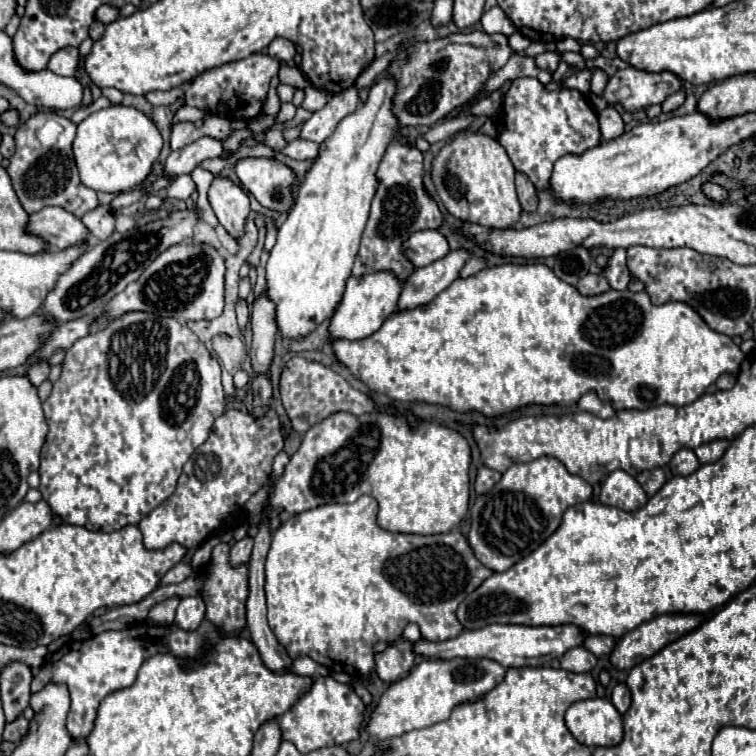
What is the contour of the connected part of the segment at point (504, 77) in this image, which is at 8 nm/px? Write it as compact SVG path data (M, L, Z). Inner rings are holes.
M513 53L511 59L507 61L507 65L505 65L501 71L497 71L497 73L487 81L483 95L499 89L505 81L513 81L513 79L517 79L517 77L535 77L535 79L539 79L543 85L551 81L551 73L547 73L547 71L543 71L543 69L539 69L539 67L535 65L535 57L527 57L527 55Z

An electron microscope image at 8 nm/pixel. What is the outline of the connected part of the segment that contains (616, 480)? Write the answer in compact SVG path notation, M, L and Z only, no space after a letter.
M617 469L609 473L609 477L601 485L599 501L603 505L611 505L625 511L635 511L647 503L647 495L643 487L629 473Z

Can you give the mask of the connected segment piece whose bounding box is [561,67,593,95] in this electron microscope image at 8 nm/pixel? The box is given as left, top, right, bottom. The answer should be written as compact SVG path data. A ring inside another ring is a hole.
M585 69L585 71L579 71L579 73L571 73L562 82L561 87L567 89L576 89L583 95L590 94L590 81L593 73L593 69Z

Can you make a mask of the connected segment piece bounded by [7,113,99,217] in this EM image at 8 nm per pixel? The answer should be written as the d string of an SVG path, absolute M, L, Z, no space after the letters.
M37 113L33 117L29 117L25 123L17 125L17 131L15 131L17 151L11 157L11 165L7 167L7 173L13 181L13 189L19 197L19 201L27 213L35 213L35 211L41 211L43 207L57 205L57 207L63 207L65 211L73 213L75 217L81 217L89 209L95 209L99 205L99 201L97 201L95 191L81 185L77 167L75 167L75 159L73 159L73 151L71 149L51 149L51 151L33 149L33 145L29 145L29 137L35 137L35 131L49 117L61 119L57 113L41 113L41 115Z

